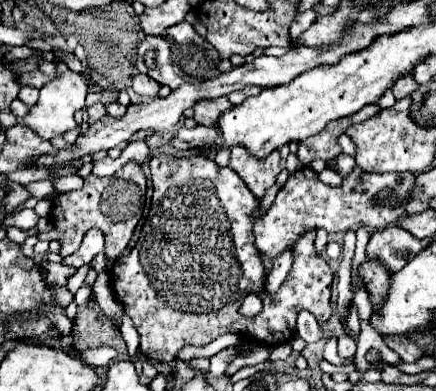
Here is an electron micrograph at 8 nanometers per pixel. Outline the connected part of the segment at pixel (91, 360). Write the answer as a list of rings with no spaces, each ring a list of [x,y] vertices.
[[[97,347],[97,349],[88,349],[79,353],[74,350],[73,354],[79,355],[87,365],[91,367],[107,367],[109,363],[115,361],[117,357],[117,349],[115,347]]]

